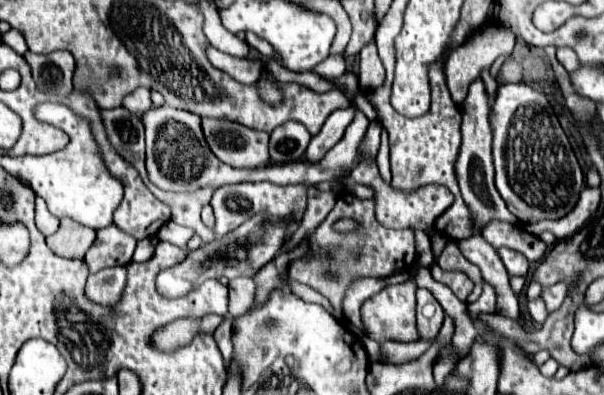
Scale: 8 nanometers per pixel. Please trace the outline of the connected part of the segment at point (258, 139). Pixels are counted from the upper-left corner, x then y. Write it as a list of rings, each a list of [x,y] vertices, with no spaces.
[[[202,119],[210,151],[230,167],[258,167],[268,163],[268,133],[246,129],[228,119]]]

